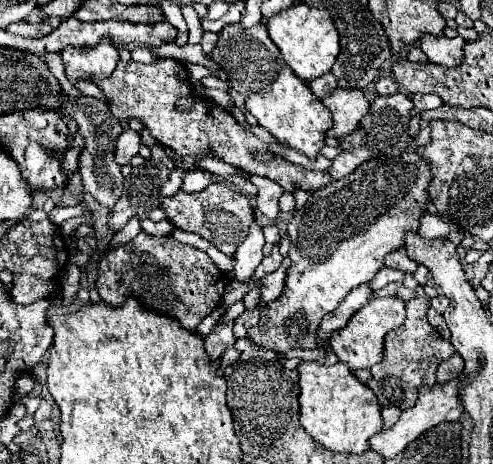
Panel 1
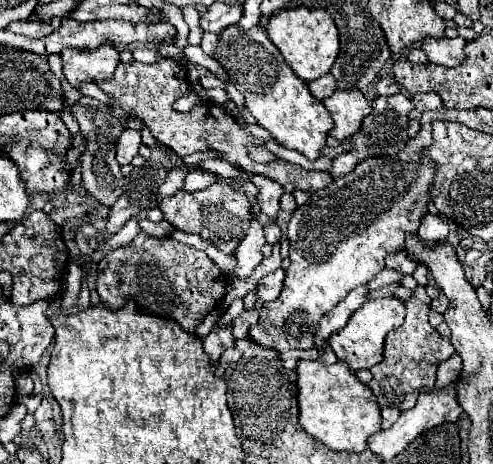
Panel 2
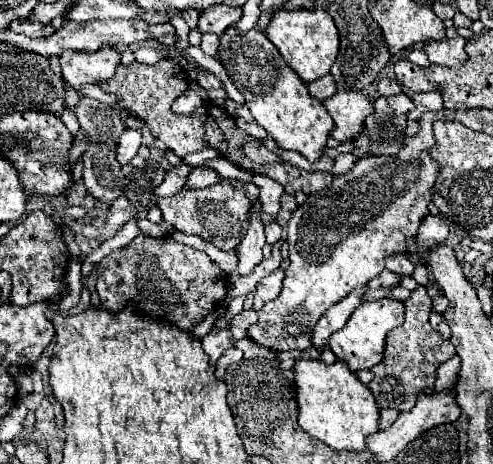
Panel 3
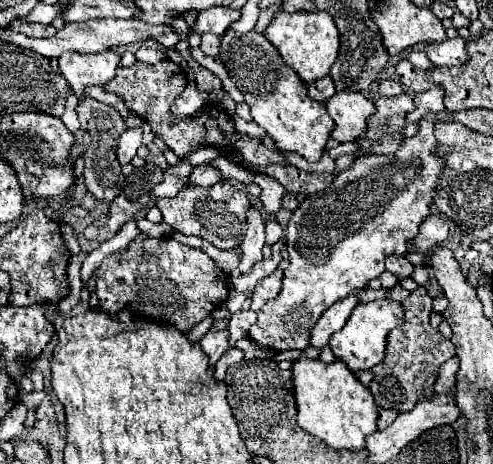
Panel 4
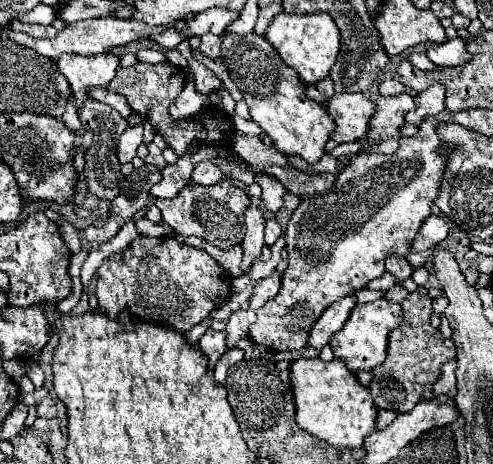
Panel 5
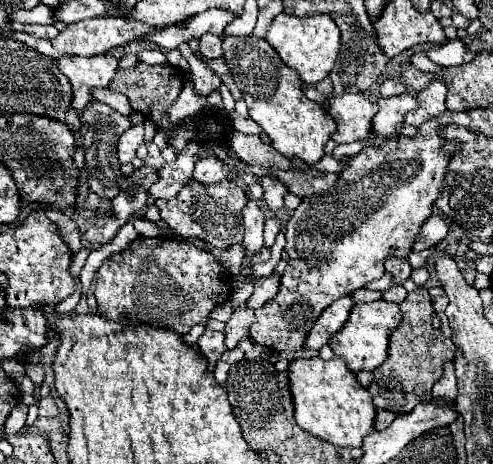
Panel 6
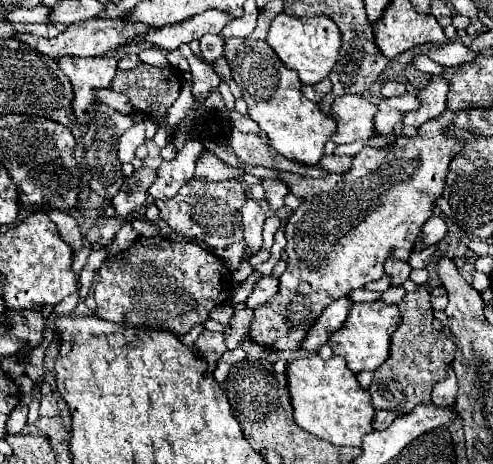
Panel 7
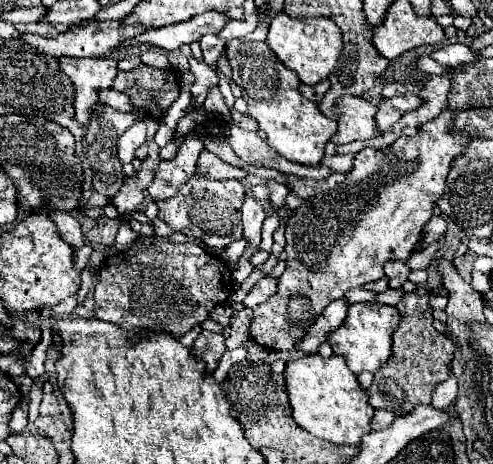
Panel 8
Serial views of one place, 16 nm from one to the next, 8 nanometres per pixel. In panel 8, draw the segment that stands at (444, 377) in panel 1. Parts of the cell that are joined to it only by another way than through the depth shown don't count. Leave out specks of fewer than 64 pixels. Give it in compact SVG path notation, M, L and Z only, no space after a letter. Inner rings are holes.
M450 376L446 382L434 388L432 408L448 408L454 400L456 400L456 378Z

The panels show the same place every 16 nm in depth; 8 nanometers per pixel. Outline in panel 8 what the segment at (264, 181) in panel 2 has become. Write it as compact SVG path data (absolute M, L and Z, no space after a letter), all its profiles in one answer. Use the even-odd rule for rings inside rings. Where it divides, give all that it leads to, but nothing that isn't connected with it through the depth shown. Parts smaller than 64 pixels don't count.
M274 180L266 182L266 186L270 188L270 204L272 204L272 208L274 208L274 210L280 208L280 206L284 204L284 198L290 194L290 188L284 186L284 184L278 184L278 182L274 182Z

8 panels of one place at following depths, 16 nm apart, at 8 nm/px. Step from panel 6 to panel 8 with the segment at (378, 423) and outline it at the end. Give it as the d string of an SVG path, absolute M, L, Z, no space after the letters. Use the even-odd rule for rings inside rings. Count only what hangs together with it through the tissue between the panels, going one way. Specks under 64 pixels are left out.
M374 410L374 416L370 420L370 428L372 430L384 430L392 424L394 418L396 416L392 416L392 412L388 412L388 410Z

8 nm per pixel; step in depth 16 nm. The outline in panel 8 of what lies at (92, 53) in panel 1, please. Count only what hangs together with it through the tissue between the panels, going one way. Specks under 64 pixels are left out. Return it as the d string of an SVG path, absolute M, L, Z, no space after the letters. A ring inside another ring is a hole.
M60 58L60 68L64 72L68 72L72 84L76 88L76 100L74 100L76 120L86 126L90 122L90 114L100 104L98 92L112 88L112 82L116 78L116 60L112 60L112 58Z

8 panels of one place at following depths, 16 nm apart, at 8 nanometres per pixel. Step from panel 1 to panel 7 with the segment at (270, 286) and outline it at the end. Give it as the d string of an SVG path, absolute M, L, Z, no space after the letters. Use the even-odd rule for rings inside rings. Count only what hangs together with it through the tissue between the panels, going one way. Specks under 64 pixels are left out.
M264 276L264 278L260 278L260 280L254 284L252 294L244 300L246 308L256 308L256 306L264 304L266 300L270 300L270 298L276 294L276 288L278 288L278 278L274 278L274 276Z

